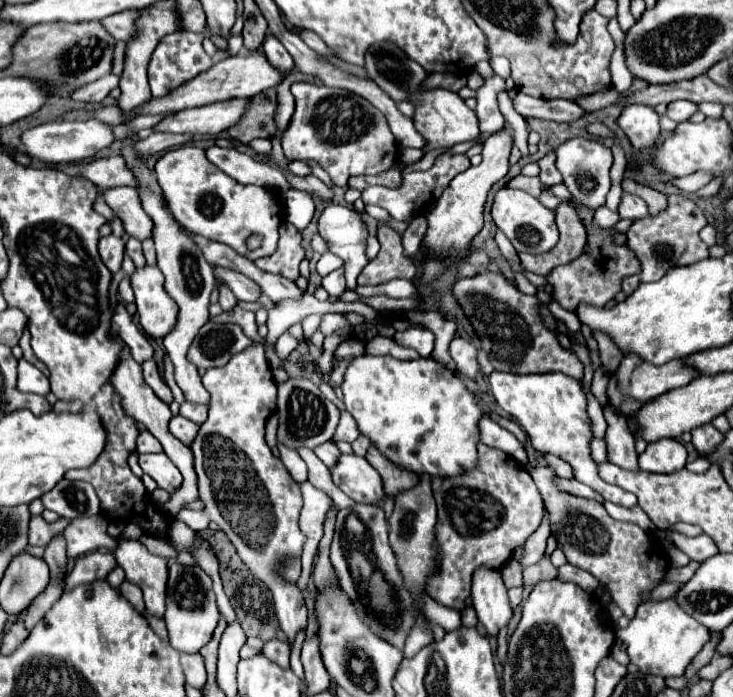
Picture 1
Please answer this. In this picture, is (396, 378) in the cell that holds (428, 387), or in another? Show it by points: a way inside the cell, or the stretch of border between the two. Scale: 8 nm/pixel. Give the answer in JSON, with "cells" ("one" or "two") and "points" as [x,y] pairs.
{"cells":"one","points":[[412,382]]}

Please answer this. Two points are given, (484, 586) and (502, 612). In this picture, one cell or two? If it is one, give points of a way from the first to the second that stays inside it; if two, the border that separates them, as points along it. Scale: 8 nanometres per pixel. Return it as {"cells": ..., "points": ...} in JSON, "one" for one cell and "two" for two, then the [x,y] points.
{"cells":"one","points":[[490,598]]}

